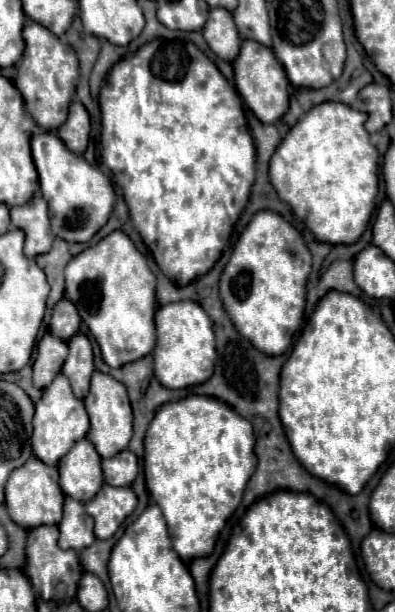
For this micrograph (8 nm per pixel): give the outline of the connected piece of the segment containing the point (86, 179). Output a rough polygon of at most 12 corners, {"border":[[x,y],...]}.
{"border":[[52,131],[32,157],[54,235],[90,241],[116,201],[110,179]]}

